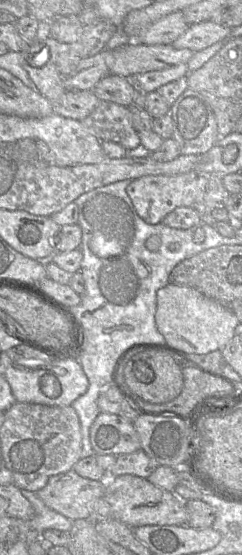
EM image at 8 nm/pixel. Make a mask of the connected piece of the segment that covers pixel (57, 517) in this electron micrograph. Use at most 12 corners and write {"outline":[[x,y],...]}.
{"outline":[[21,492],[35,510],[29,525],[47,529],[71,531],[73,520],[47,507],[37,492]]}

